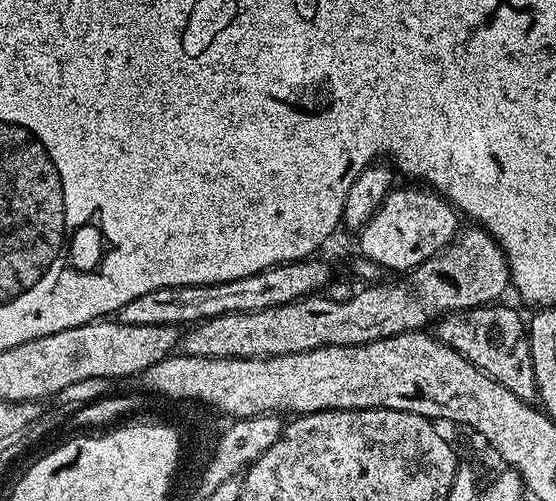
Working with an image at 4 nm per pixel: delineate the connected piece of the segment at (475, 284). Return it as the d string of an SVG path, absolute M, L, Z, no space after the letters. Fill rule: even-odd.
M480 226L462 227L457 237L446 246L441 255L433 256L414 268L406 284L394 288L384 288L377 284L374 288L354 291L349 301L334 300L329 294L304 296L301 300L287 302L283 306L271 306L258 312L223 314L219 318L203 320L192 325L183 336L183 352L187 356L206 356L207 358L255 358L256 356L282 356L292 352L310 352L327 346L351 346L370 344L383 338L398 336L400 332L425 330L442 316L451 312L464 312L466 308L483 308L502 299L505 291L510 291L509 263L497 241Z

